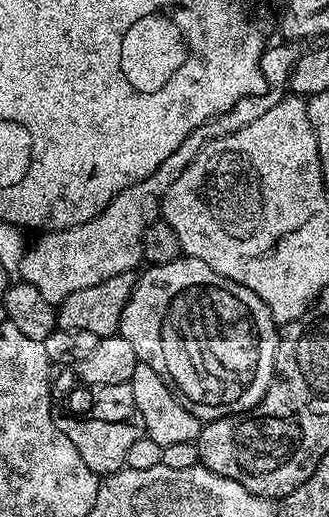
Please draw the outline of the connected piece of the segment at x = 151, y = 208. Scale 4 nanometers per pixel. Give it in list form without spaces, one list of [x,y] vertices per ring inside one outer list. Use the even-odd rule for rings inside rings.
[[[280,42],[274,46],[266,47],[261,56],[261,73],[265,75],[268,90],[260,96],[248,96],[239,98],[231,110],[219,114],[213,120],[207,121],[203,126],[196,128],[183,143],[172,152],[143,182],[135,182],[135,186],[127,186],[127,190],[115,197],[98,216],[83,222],[79,226],[64,228],[58,232],[47,232],[38,235],[37,241],[30,243],[25,249],[21,259],[20,279],[24,283],[35,286],[47,302],[59,305],[67,294],[75,294],[75,290],[87,290],[87,286],[99,286],[107,278],[115,274],[133,272],[136,264],[142,263],[141,239],[149,224],[154,224],[161,216],[161,199],[167,194],[171,182],[183,174],[183,170],[189,168],[189,163],[199,154],[199,150],[210,140],[220,140],[223,136],[230,136],[235,130],[243,130],[255,118],[263,115],[268,108],[275,106],[283,99],[282,93],[277,93],[282,87],[288,85],[289,73],[292,72],[299,48],[293,42]],[[273,91],[273,92],[272,92]]]

